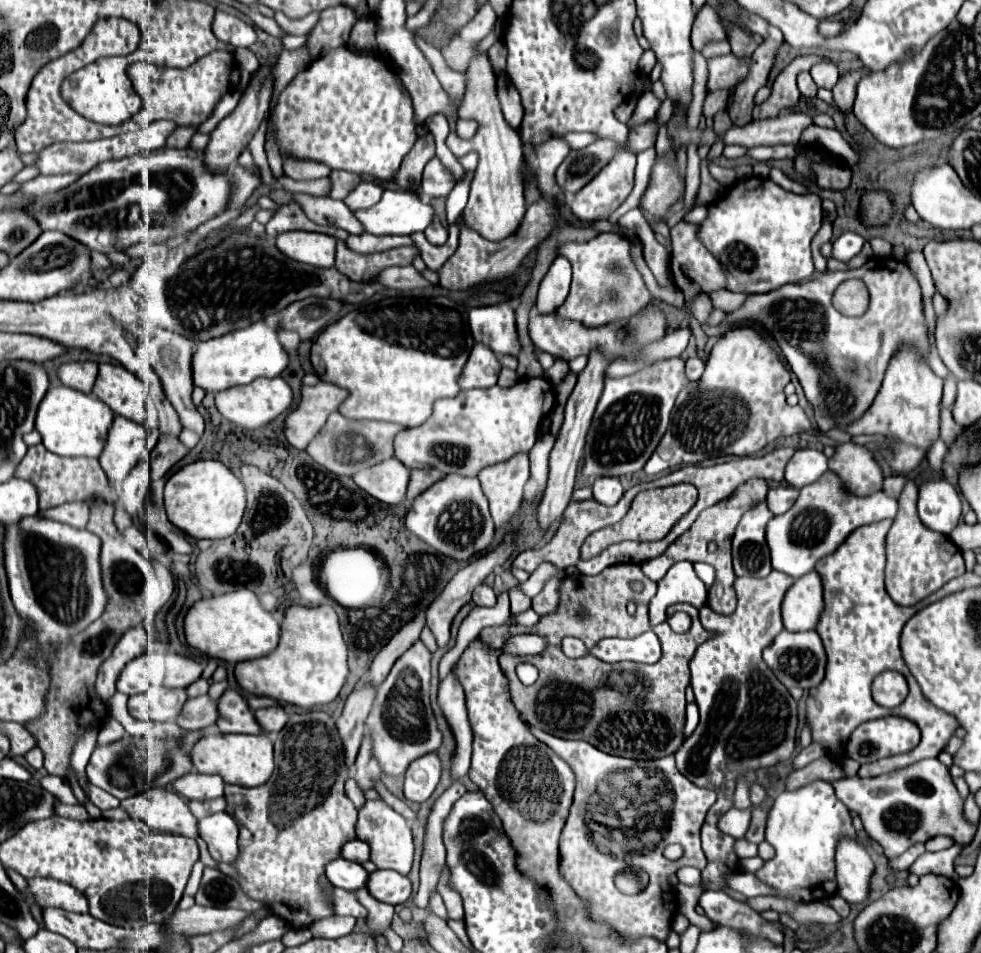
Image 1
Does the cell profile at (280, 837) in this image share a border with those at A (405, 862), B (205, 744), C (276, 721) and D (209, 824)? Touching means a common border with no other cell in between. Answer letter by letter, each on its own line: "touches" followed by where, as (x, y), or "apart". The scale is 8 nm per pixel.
A: touches (356, 823)
B: touches (265, 781)
C: touches (286, 720)
D: touches (237, 835)

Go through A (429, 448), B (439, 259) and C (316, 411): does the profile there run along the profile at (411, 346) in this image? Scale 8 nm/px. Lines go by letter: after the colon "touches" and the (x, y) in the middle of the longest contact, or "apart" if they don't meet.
A: touches (431, 411)
B: apart
C: touches (340, 387)

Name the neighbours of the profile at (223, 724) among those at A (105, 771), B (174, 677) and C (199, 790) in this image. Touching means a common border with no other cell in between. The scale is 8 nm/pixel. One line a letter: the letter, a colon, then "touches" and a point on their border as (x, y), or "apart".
A: apart
B: apart
C: apart

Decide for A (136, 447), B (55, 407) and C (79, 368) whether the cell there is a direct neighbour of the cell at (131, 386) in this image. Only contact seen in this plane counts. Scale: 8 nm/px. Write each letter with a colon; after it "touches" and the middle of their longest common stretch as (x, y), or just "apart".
A: touches (128, 418)
B: touches (104, 403)
C: touches (96, 377)

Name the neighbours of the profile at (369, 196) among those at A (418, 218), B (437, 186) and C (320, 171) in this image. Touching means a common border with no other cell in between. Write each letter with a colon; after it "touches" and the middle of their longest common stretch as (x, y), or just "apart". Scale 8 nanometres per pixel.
A: touches (373, 205)
B: apart
C: apart

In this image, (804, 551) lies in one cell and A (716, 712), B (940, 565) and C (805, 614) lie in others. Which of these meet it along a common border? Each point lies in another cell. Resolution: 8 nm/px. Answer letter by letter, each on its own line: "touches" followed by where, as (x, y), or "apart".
A: touches (785, 573)
B: touches (897, 509)
C: touches (803, 575)

